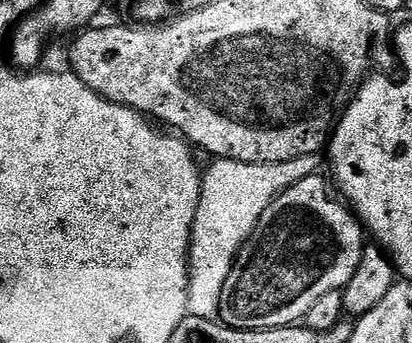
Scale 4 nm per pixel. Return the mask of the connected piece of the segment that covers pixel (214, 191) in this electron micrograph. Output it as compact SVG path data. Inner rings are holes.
M319 155L293 157L293 161L280 163L246 163L232 159L215 159L212 167L202 172L203 188L197 205L197 217L193 221L191 230L191 254L189 256L189 270L191 273L191 291L187 294L187 313L193 317L218 320L221 293L225 289L225 281L233 269L235 260L239 258L239 250L247 244L255 232L255 226L261 221L265 209L285 189L297 185L297 181L305 181L305 177L316 174L320 170Z

